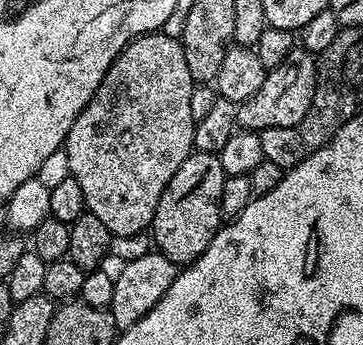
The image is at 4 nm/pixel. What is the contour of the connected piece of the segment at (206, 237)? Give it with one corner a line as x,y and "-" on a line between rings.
192,151
181,162
181,170
169,178
165,194
157,202
153,222
149,229
153,244
163,255
168,256
176,266
192,264
213,242
219,233
225,217
221,210
221,190
225,177
218,155
213,152

